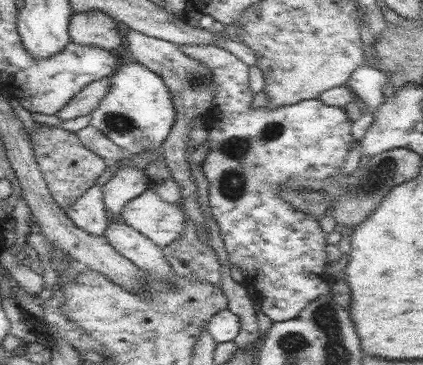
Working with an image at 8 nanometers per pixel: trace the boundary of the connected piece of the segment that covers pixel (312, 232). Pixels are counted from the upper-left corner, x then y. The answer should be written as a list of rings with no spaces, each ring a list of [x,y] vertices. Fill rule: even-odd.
[[[182,45],[180,48],[189,58],[202,62],[214,74],[215,95],[210,109],[212,114],[216,108],[220,112],[218,118],[212,118],[204,142],[210,145],[210,150],[202,162],[202,171],[209,184],[211,213],[220,227],[230,266],[239,266],[246,272],[247,284],[261,292],[261,310],[272,322],[296,318],[310,302],[322,295],[331,296],[335,280],[324,270],[329,263],[326,252],[328,234],[322,230],[320,221],[289,206],[278,194],[278,189],[288,179],[324,180],[333,175],[340,176],[351,150],[350,144],[355,141],[351,133],[352,121],[348,119],[345,107],[330,106],[316,98],[274,110],[253,108],[254,93],[249,86],[248,64],[216,45]]]

